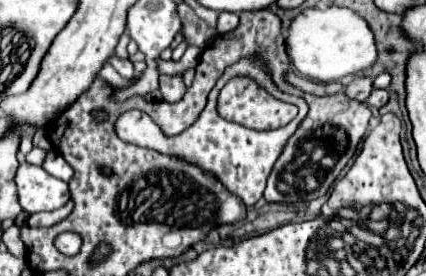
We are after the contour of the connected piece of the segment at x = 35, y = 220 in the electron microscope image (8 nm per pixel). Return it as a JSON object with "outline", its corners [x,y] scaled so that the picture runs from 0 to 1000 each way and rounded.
{"outline":[[[164,721],[146,757],[131,757],[131,764],[108,764],[108,772],[85,772],[85,779],[70,779],[66,793],[66,815],[70,822],[122,822],[127,808],[155,793],[164,779],[164,764],[174,757],[174,732]]]}

